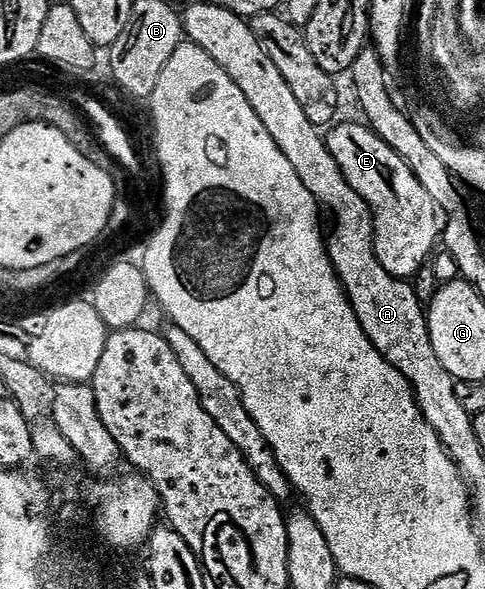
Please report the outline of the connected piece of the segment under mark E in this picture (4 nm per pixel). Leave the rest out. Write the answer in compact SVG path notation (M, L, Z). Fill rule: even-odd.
M340 122L328 131L329 151L335 156L335 164L339 164L343 176L347 176L351 188L355 188L371 208L373 243L379 264L383 264L391 276L412 279L412 274L419 273L421 265L430 261L435 250L433 245L437 246L442 237L443 222L437 204L407 162L376 131L361 122L361 126L357 122Z

